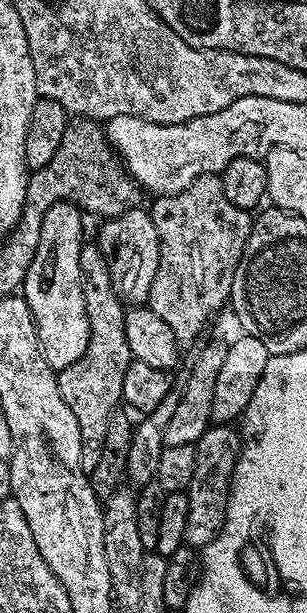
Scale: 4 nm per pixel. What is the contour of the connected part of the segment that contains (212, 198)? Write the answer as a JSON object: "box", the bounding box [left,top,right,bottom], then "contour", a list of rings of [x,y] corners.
{"box":[147,174,253,343],"contour":[[[216,174],[199,176],[183,192],[162,194],[152,201],[151,213],[161,255],[147,305],[177,333],[178,343],[193,342],[210,321],[209,312],[221,290],[221,281],[224,278],[226,281],[242,261],[253,218],[250,211],[235,208],[227,200],[227,192],[223,192],[223,184]]]}

